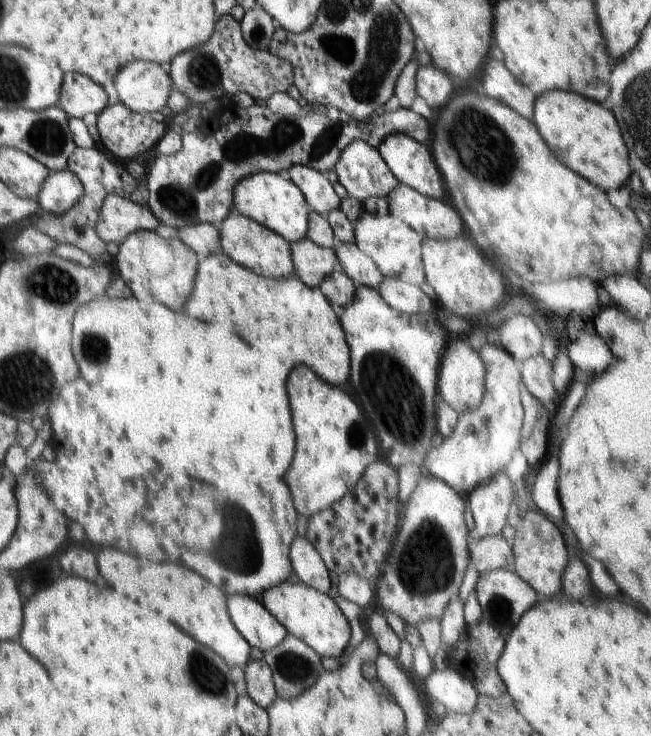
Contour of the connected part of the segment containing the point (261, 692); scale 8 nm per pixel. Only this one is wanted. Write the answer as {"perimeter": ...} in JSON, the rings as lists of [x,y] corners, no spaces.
{"perimeter":[[[264,659],[248,662],[245,667],[245,682],[248,695],[260,708],[268,709],[277,698],[273,675]]]}

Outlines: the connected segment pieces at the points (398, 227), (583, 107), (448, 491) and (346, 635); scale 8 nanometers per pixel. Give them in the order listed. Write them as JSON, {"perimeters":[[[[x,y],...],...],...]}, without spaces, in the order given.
{"perimeters":[[[[364,210],[354,226],[355,244],[376,264],[383,277],[398,278],[418,287],[424,283],[425,271],[421,258],[424,238],[404,220],[394,219],[389,213],[375,216]]],[[[547,91],[538,96],[533,123],[553,154],[587,182],[609,193],[628,185],[633,171],[616,118],[600,103],[571,91]]],[[[422,477],[417,486],[407,493],[404,504],[398,535],[393,542],[391,553],[387,556],[376,594],[380,598],[382,608],[400,615],[406,625],[417,628],[419,623],[428,618],[441,619],[448,602],[460,593],[463,578],[471,561],[470,531],[464,520],[464,498],[435,477]]],[[[282,582],[263,593],[263,606],[284,626],[287,634],[306,642],[320,657],[338,657],[349,646],[351,627],[330,596],[317,592],[302,582]]]]}

